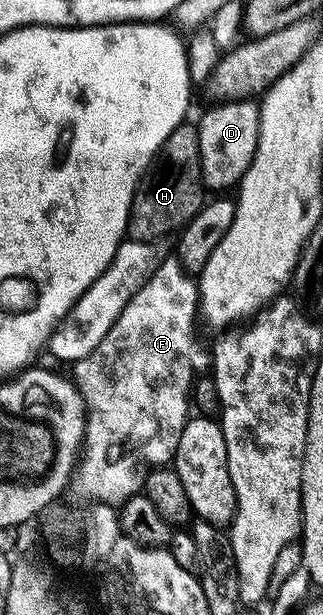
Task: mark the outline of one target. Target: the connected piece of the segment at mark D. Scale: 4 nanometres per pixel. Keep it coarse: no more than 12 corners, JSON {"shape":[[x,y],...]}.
{"shape":[[218,103],[197,120],[202,182],[241,184],[260,107]]}

